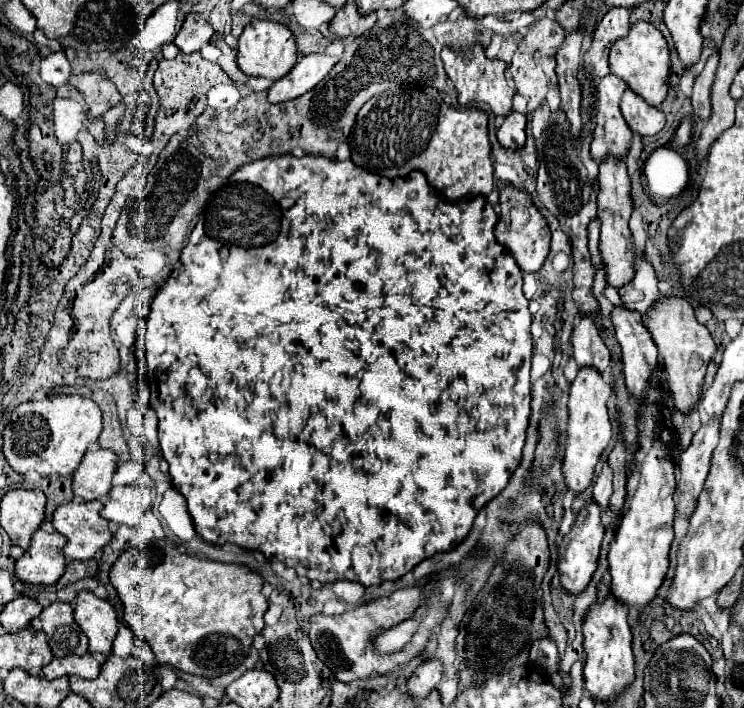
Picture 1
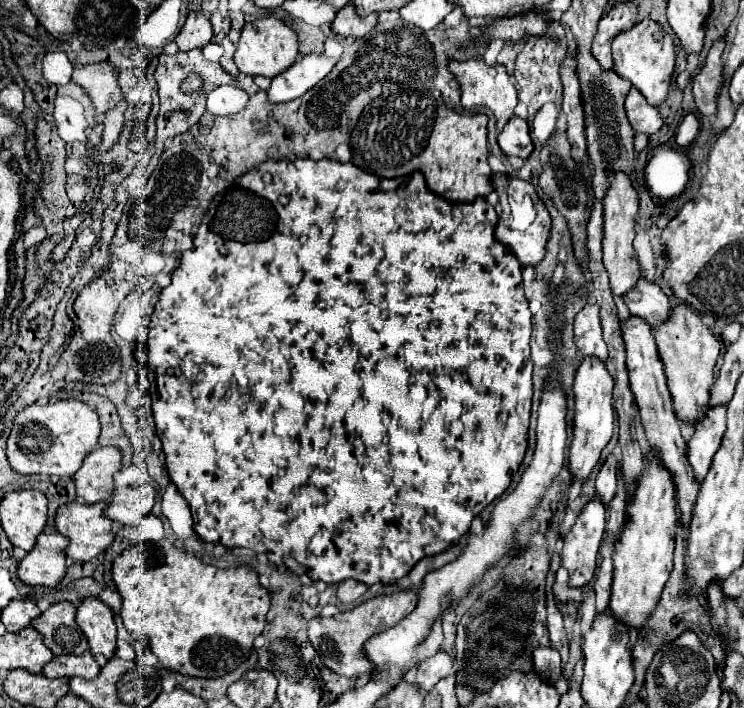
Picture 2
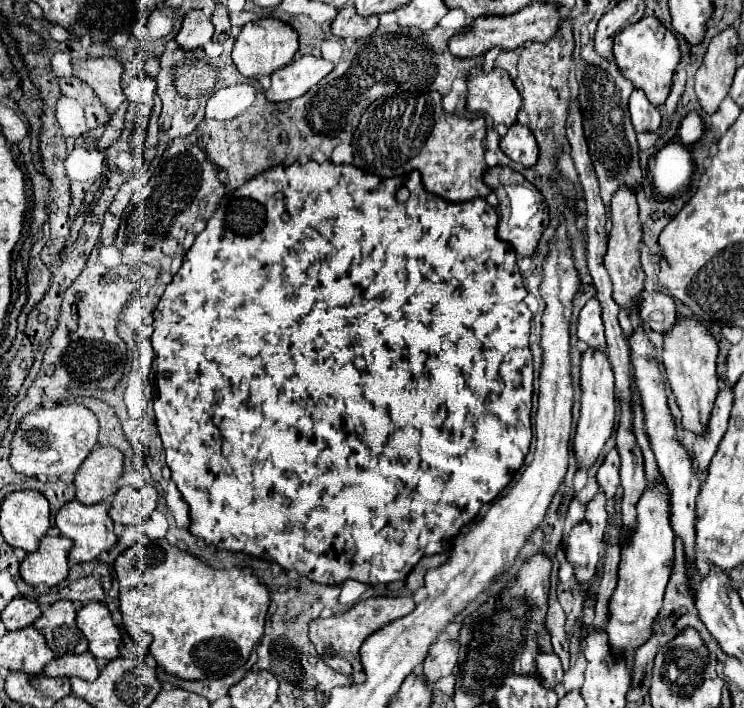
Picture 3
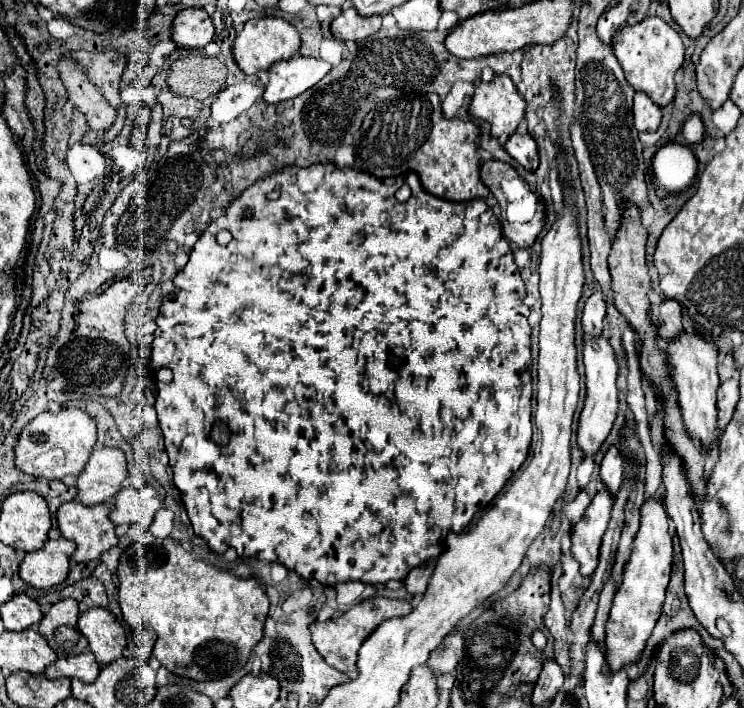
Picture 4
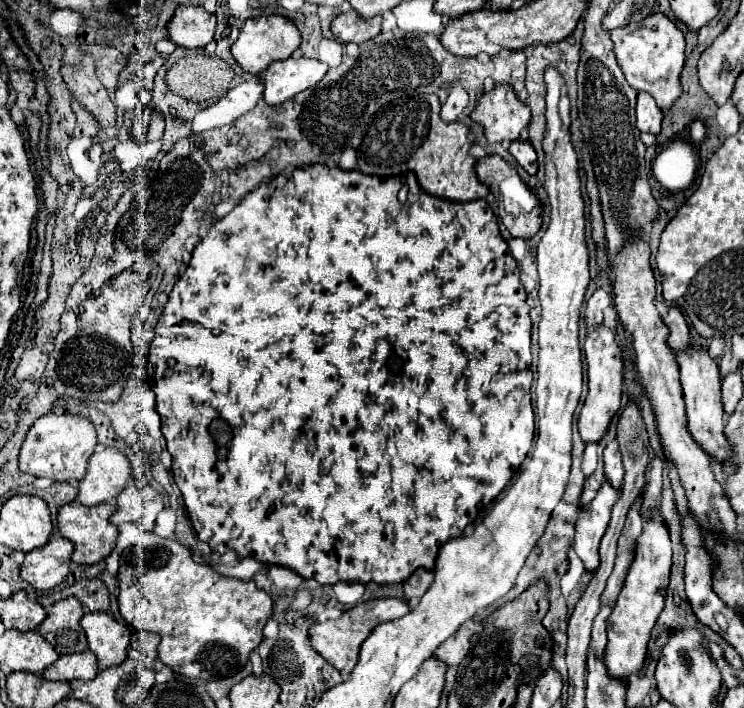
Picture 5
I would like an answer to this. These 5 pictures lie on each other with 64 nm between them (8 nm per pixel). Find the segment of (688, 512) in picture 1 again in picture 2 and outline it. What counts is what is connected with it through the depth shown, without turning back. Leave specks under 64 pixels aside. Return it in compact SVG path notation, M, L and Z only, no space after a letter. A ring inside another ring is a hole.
M726 406L720 408L712 408L706 412L706 418L700 420L700 424L696 424L696 432L692 434L692 438L688 440L688 448L686 448L686 458L694 470L694 478L698 482L704 480L712 456L716 454L722 434L726 428Z

